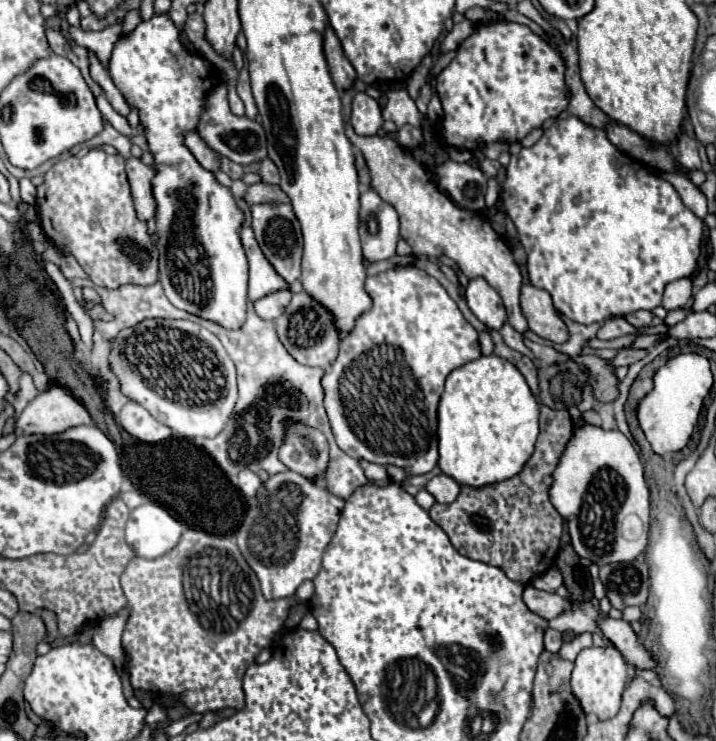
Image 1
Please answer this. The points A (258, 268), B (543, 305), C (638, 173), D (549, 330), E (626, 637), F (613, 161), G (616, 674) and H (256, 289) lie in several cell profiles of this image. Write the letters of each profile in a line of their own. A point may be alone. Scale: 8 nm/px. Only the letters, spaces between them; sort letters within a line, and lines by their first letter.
A H
B D
C F
E
G

